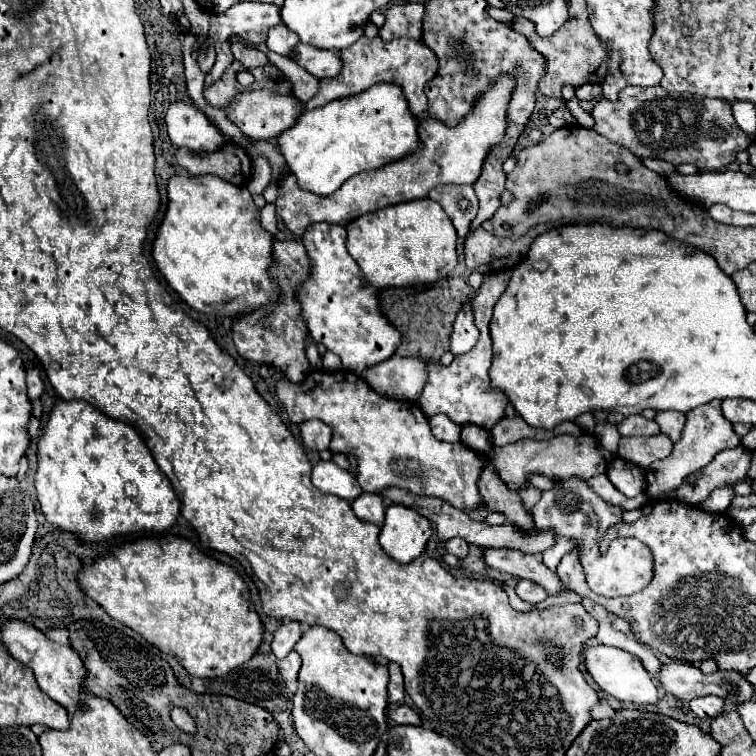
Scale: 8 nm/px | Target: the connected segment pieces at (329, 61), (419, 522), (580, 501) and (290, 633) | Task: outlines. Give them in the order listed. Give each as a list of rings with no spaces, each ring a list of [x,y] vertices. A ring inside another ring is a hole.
[[[301,42],[299,46],[295,46],[295,58],[291,60],[297,62],[301,68],[305,68],[315,78],[333,78],[341,70],[341,60],[335,52],[307,46]]]
[[[391,504],[387,506],[379,544],[393,560],[407,564],[423,554],[431,534],[433,526],[425,516],[407,506]]]
[[[571,478],[571,480],[557,482],[557,486],[551,490],[545,490],[541,500],[531,508],[531,516],[537,530],[555,530],[555,538],[563,536],[563,538],[577,540],[575,552],[579,554],[579,560],[583,564],[583,560],[587,560],[591,552],[599,552],[599,542],[603,534],[611,526],[621,522],[623,508],[605,502],[583,480]]]
[[[291,620],[291,622],[285,622],[277,632],[275,632],[275,638],[273,638],[273,644],[271,644],[271,650],[273,654],[283,660],[297,644],[297,640],[301,638],[301,624]]]

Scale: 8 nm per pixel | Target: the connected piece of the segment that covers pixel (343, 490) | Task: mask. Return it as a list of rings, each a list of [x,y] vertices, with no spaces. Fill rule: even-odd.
[[[319,462],[311,472],[311,480],[323,494],[333,494],[347,502],[355,500],[363,492],[357,478],[333,462]]]

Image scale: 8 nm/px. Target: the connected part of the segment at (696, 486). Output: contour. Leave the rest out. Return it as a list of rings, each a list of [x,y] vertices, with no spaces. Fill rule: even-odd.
[[[737,446],[737,448],[731,448],[731,450],[723,450],[713,458],[713,462],[707,468],[703,468],[703,470],[699,470],[699,472],[695,472],[687,478],[689,486],[677,488],[677,500],[687,502],[687,504],[703,502],[703,498],[709,498],[709,494],[719,486],[735,486],[739,482],[745,482],[749,468],[751,468],[751,452],[747,448]]]

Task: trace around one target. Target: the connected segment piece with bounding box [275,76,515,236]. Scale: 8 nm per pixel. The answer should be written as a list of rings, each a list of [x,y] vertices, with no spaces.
[[[501,76],[477,100],[475,108],[455,128],[447,128],[433,118],[421,120],[419,134],[423,138],[423,148],[417,154],[403,158],[399,162],[391,162],[389,166],[383,166],[373,172],[369,170],[363,174],[355,174],[335,194],[319,196],[307,190],[299,190],[299,184],[295,182],[295,174],[287,174],[279,182],[279,198],[275,202],[277,216],[283,220],[283,224],[289,228],[291,234],[301,236],[307,230],[307,226],[315,222],[347,226],[355,218],[375,212],[379,208],[425,198],[427,192],[435,186],[473,184],[481,174],[481,166],[487,156],[487,150],[497,142],[501,142],[505,134],[505,110],[513,88],[515,88],[515,80],[511,76]]]

